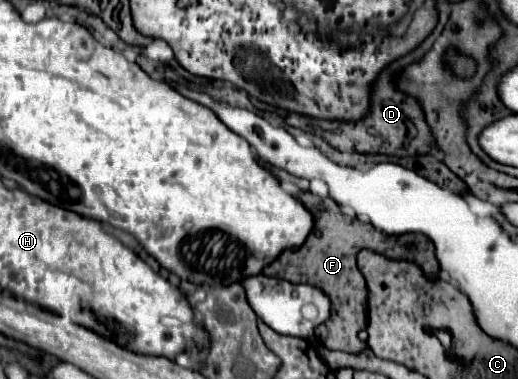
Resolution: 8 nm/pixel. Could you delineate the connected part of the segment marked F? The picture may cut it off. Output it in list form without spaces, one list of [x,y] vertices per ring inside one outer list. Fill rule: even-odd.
[[[297,193],[297,199],[313,211],[315,227],[313,233],[305,239],[305,245],[301,249],[285,249],[273,265],[265,265],[265,275],[285,279],[289,283],[307,283],[317,289],[321,289],[325,295],[329,295],[331,301],[331,315],[329,321],[317,325],[315,337],[321,345],[327,349],[337,349],[345,353],[359,353],[365,349],[365,343],[357,337],[359,331],[367,327],[367,289],[365,279],[361,271],[357,269],[357,251],[367,247],[375,253],[381,253],[389,259],[407,259],[415,261],[427,277],[435,279],[439,275],[439,263],[435,259],[435,247],[433,243],[421,235],[421,233],[403,233],[403,235],[387,235],[377,231],[369,223],[361,223],[357,217],[349,217],[341,213],[339,205],[331,199],[321,199],[313,193]]]

